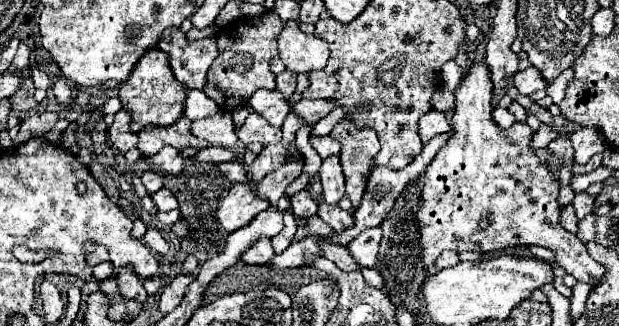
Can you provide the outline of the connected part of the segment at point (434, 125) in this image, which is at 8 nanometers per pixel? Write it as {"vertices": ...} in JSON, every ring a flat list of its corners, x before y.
{"vertices":[[431,110,419,120,419,136,421,136,423,144,427,144,433,136,449,132,449,130,451,130,451,124,449,124,447,116,439,110]]}

